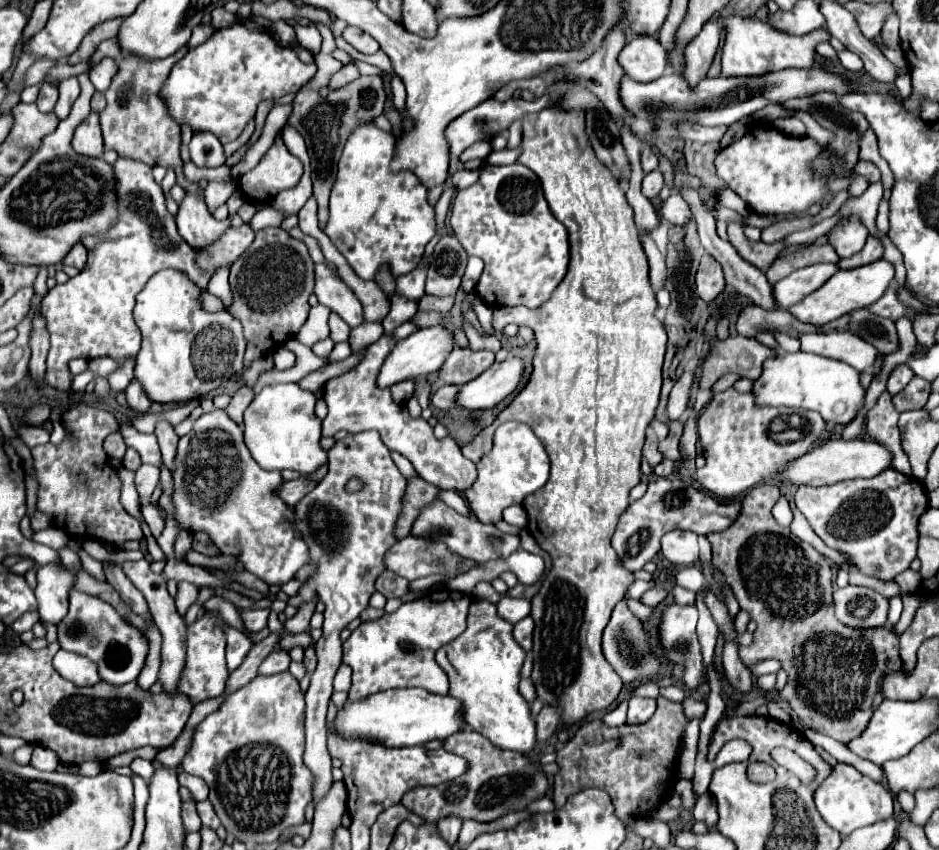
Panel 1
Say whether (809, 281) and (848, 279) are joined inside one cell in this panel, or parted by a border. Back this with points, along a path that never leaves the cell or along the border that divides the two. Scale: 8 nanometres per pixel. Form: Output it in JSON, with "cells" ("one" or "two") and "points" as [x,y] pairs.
{"cells":"two","points":[[787,309],[820,288],[826,280],[829,280],[837,272],[837,269]]}

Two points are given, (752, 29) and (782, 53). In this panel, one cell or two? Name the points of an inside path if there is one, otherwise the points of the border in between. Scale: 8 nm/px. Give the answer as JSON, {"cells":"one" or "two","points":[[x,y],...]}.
{"cells":"one","points":[[771,39]]}

